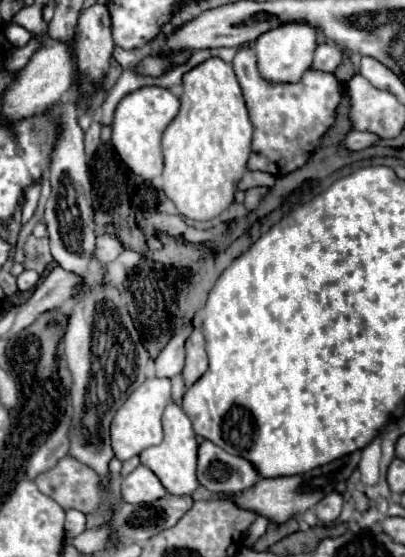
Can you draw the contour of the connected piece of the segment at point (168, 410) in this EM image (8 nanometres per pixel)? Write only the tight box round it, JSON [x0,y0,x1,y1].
[139,403,199,495]

